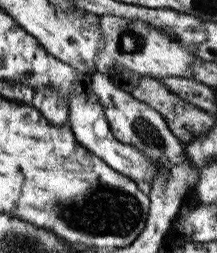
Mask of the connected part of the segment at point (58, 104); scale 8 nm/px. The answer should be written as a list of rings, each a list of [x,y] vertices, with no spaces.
[[[41,87],[35,92],[32,103],[38,112],[46,117],[46,120],[54,126],[68,125],[70,112],[68,112],[67,97],[63,97],[59,91],[51,87]]]

